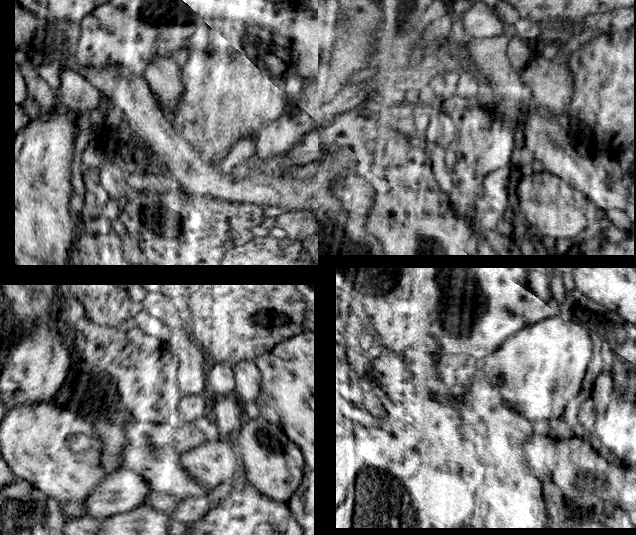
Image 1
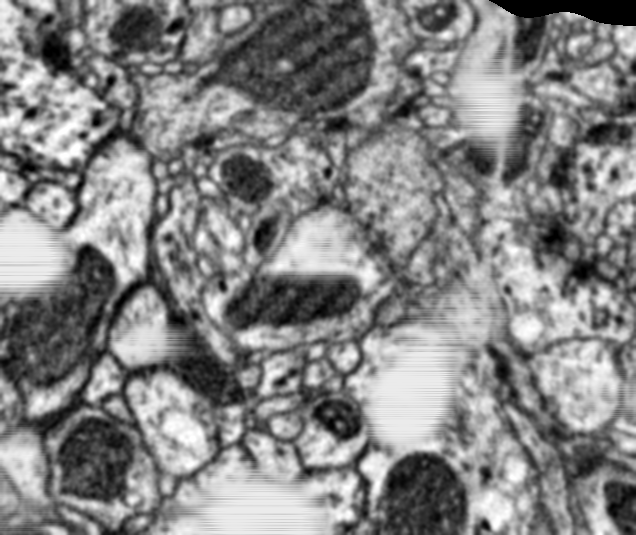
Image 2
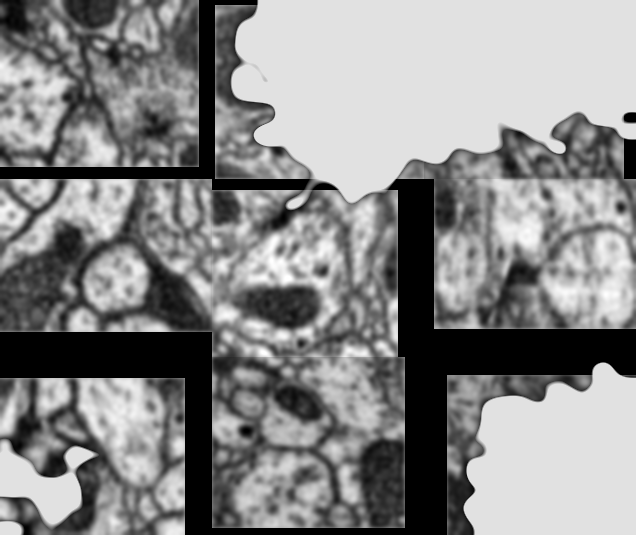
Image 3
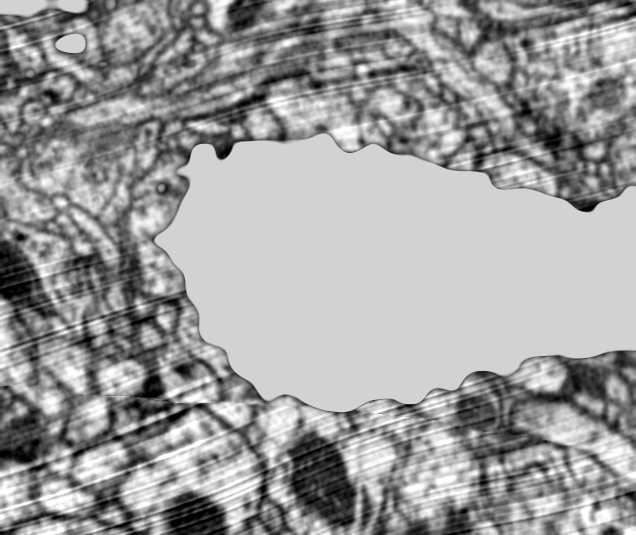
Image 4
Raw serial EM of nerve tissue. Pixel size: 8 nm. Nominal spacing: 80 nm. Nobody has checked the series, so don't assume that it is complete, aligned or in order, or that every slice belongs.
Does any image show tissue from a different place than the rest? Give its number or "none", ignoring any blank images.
none

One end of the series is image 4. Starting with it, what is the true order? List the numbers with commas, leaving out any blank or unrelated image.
4, 1, 3, 2

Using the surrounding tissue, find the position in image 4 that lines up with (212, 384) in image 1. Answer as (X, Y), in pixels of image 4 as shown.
(134, 311)

